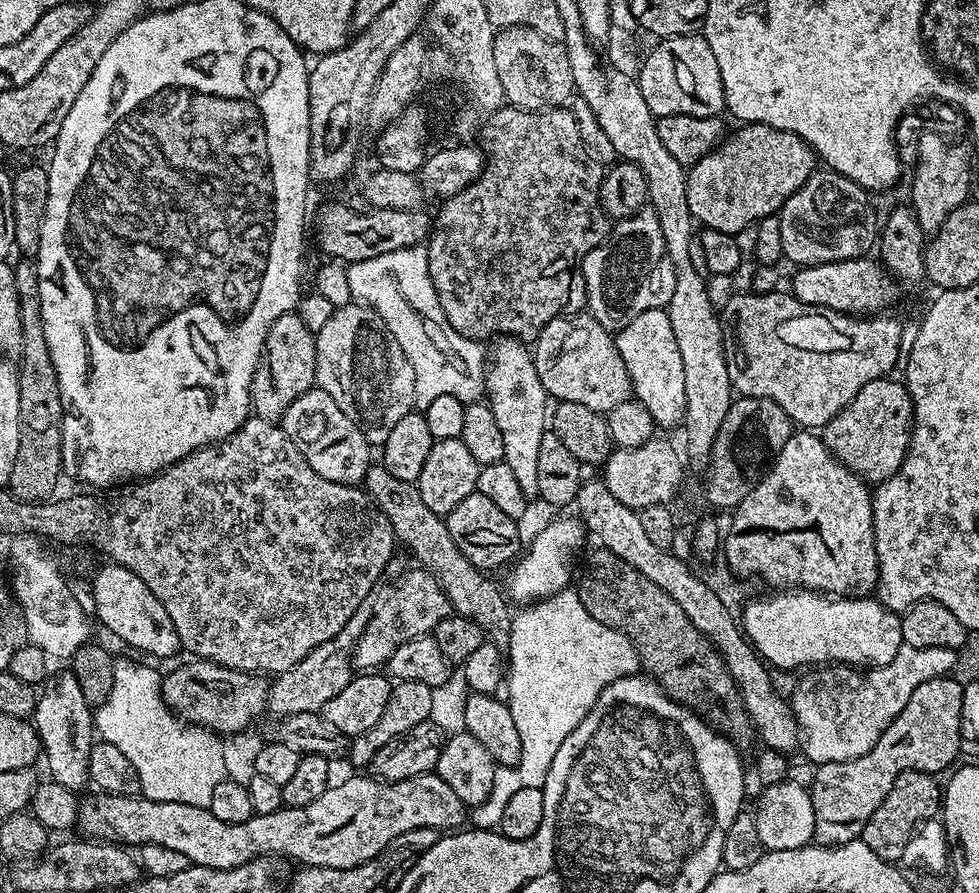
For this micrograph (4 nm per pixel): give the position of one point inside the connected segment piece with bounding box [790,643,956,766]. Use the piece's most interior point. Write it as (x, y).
(841, 710)

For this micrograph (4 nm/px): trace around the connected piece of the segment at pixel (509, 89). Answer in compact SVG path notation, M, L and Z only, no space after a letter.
M526 26L502 28L496 32L494 66L498 69L498 82L502 82L505 101L514 108L521 108L527 112L545 112L548 108L563 108L573 99L576 92L574 70L570 70L570 58L563 43L546 38L538 34L538 30L530 30Z

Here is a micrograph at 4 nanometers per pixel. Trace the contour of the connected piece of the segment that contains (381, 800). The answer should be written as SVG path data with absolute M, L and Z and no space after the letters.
M352 774L349 780L341 784L333 783L314 802L301 808L283 807L274 810L274 814L251 816L246 822L222 822L214 818L208 807L186 806L186 802L158 802L148 800L142 794L135 796L115 796L107 794L85 795L80 800L80 819L78 828L85 837L95 838L101 842L115 842L121 846L139 846L153 844L167 846L186 854L189 865L197 868L217 868L226 870L242 866L251 860L261 858L285 858L297 860L297 865L310 868L353 868L370 858L374 858L398 834L406 830L435 828L437 830L456 830L466 820L466 806L454 790L442 778L435 774L415 776L405 780L386 781L373 778L368 774Z

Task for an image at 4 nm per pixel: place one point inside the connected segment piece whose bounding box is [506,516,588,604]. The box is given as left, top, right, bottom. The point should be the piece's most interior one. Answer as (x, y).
(544, 568)

